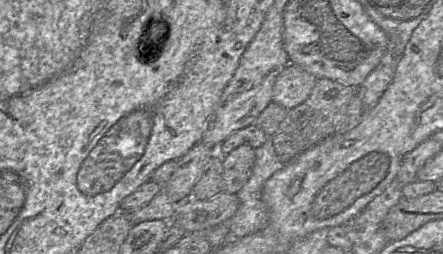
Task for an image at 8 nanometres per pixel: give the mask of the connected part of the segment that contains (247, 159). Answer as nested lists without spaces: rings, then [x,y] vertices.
[[[243,144],[224,156],[224,191],[237,193],[246,184],[256,159],[255,150]]]

